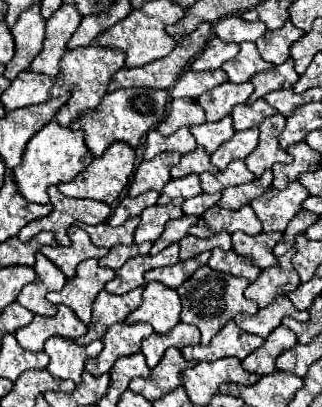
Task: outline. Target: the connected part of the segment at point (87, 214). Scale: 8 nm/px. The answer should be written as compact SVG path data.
M55 185L49 187L49 199L53 205L51 215L35 219L33 223L25 225L17 235L23 243L27 243L31 237L35 237L41 231L53 231L59 245L69 245L71 241L67 237L67 229L73 223L81 221L87 225L99 225L99 223L105 223L111 213L109 205L105 205L101 201L89 201L89 199L85 201L85 199L65 197L59 193L59 189Z

